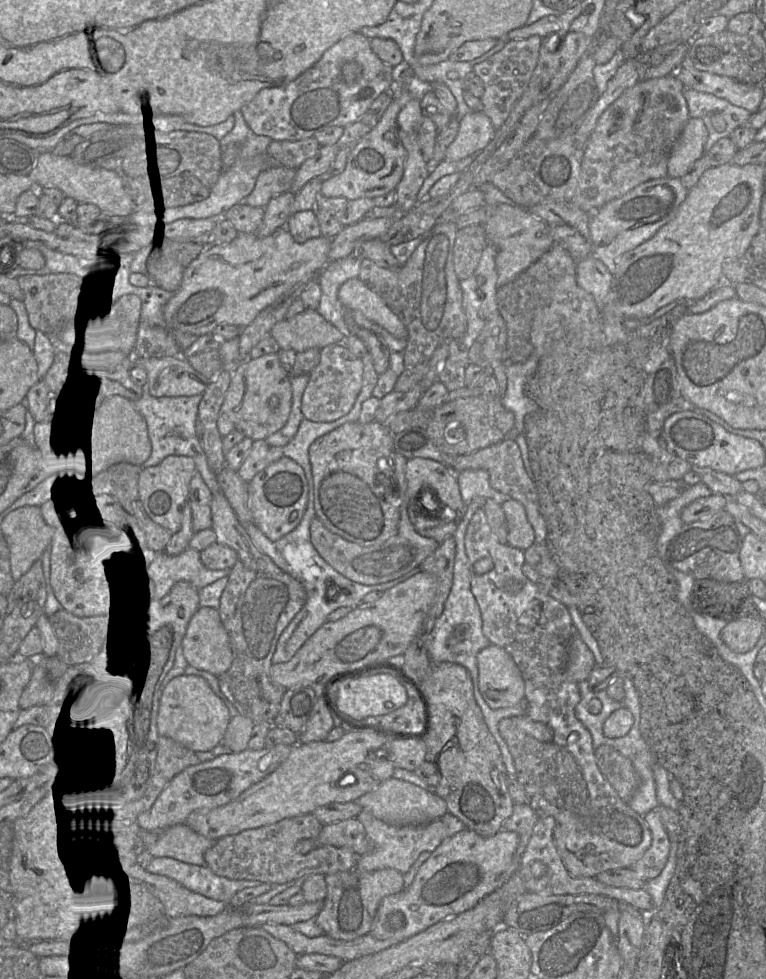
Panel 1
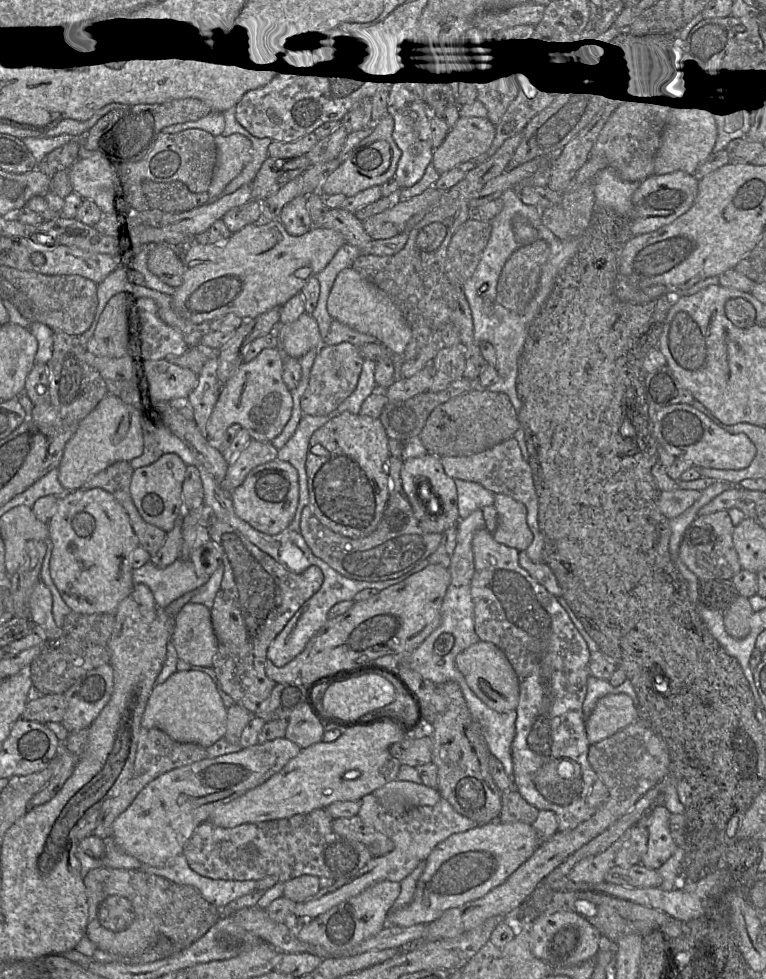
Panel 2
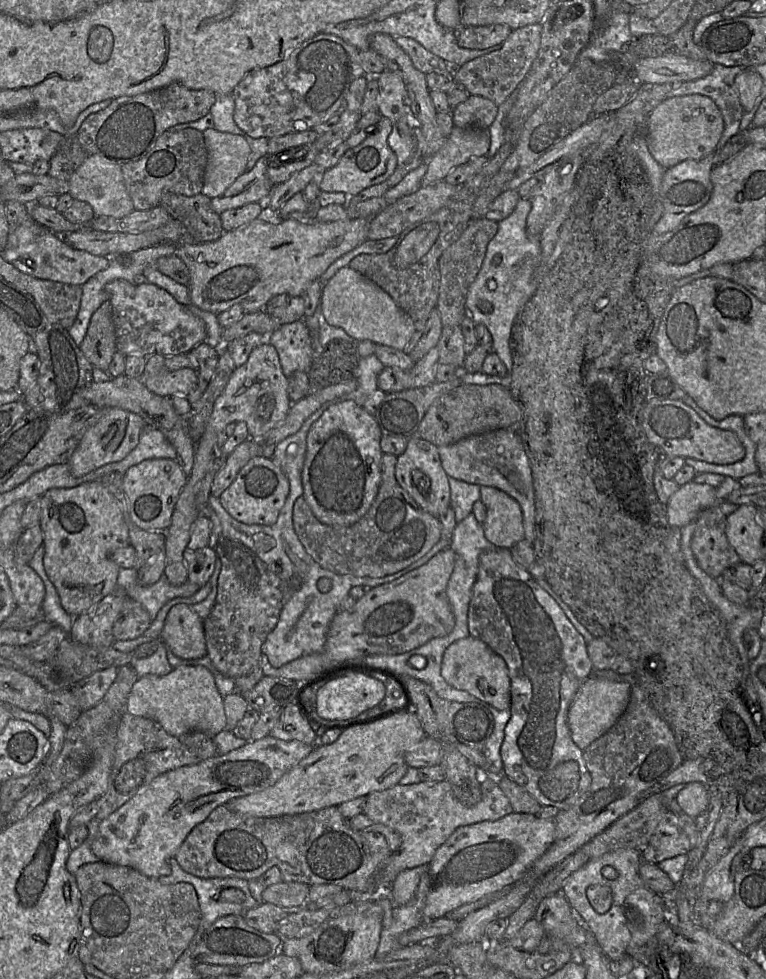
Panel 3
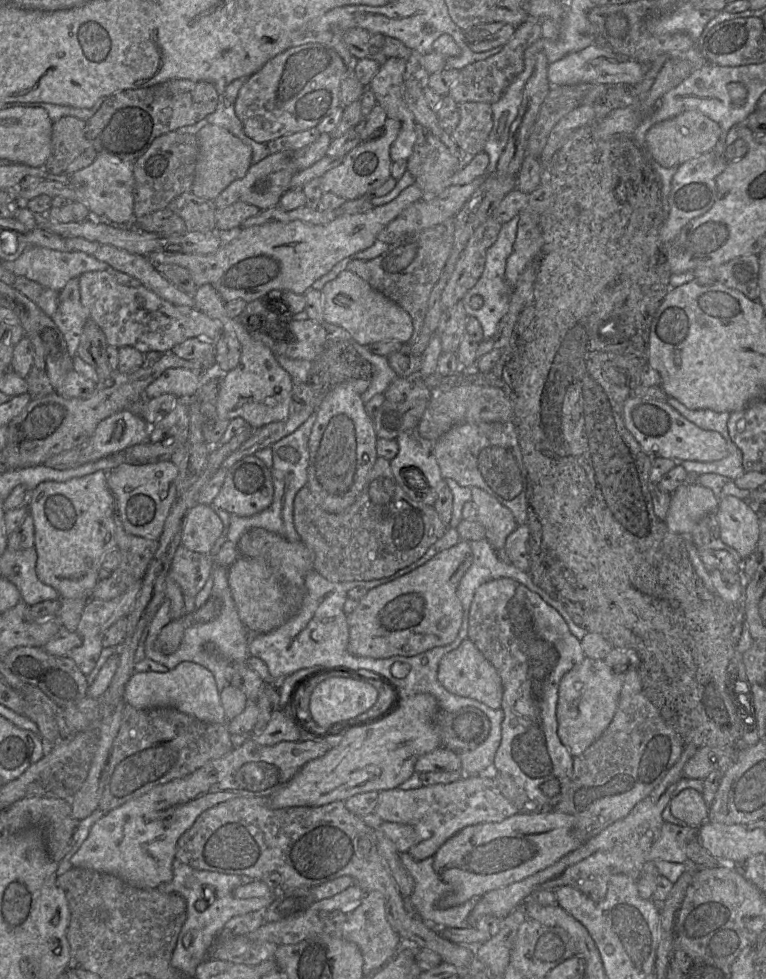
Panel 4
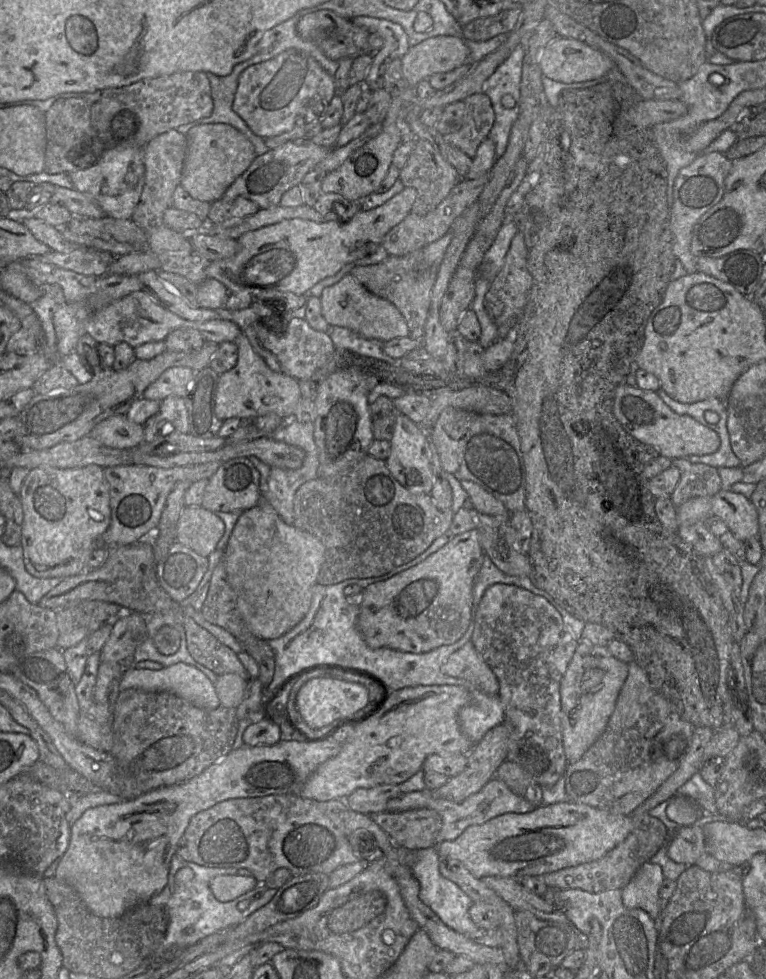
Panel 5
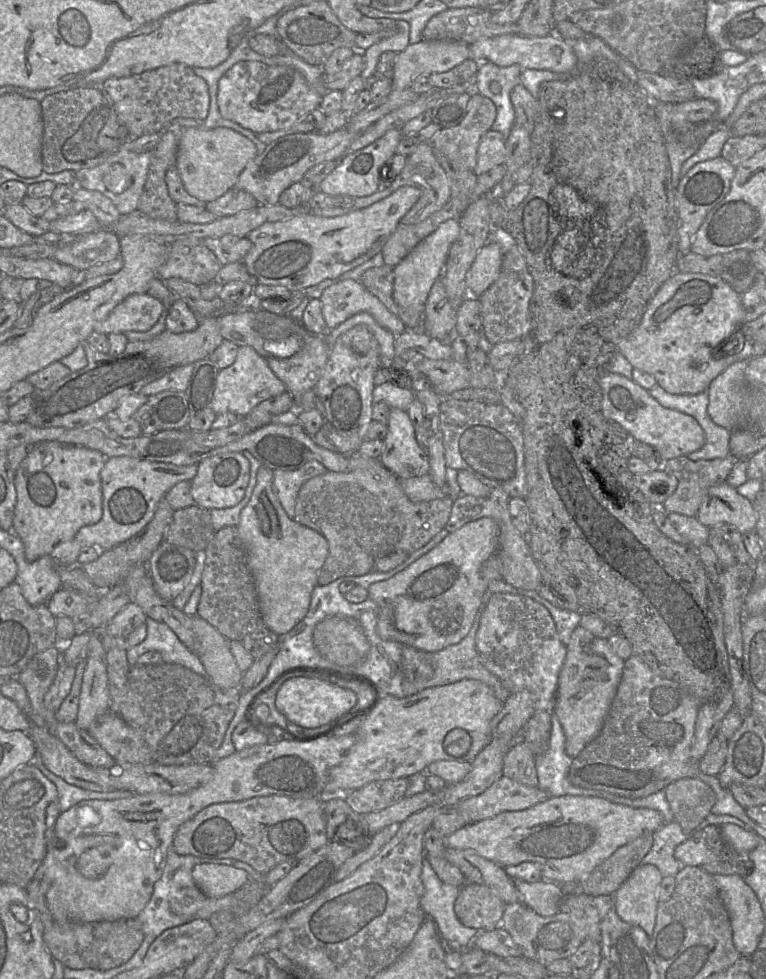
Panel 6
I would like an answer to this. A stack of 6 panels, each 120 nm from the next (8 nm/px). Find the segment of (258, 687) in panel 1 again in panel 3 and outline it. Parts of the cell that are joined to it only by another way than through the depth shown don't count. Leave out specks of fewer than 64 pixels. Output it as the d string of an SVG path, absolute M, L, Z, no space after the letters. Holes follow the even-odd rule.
M222 534L218 538L215 550L221 559L222 567L214 606L204 620L207 656L221 674L234 681L236 691L246 692L264 677L260 666L262 644L275 628L283 606L299 589L302 581L299 577L282 577L242 542Z

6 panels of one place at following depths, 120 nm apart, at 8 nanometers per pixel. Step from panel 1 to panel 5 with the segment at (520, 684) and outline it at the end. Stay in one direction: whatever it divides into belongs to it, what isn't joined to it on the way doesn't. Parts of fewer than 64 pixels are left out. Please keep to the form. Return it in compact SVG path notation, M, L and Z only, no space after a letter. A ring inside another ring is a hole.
M472 641L452 653L442 666L442 672L455 678L463 678L474 684L481 691L497 695L499 681L477 652Z

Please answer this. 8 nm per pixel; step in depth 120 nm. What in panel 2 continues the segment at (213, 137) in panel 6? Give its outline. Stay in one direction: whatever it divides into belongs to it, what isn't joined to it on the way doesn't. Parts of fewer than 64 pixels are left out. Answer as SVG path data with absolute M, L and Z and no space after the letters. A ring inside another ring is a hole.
M239 133L215 137L217 162L208 189L210 201L217 198L224 188L236 178L252 159L251 141Z

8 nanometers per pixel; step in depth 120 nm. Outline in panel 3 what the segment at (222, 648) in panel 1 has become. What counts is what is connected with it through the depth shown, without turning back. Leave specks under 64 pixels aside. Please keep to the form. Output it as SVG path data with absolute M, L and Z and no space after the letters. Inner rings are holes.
M184 603L169 611L161 639L177 657L190 660L207 655L204 620Z

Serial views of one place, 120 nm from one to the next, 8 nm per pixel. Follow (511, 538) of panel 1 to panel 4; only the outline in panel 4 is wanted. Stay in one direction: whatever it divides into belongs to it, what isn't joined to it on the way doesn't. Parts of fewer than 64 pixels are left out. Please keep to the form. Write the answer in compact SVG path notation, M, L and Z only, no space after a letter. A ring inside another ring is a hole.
M470 487L478 511L477 521L485 528L486 539L495 551L505 547L508 536L518 523L511 510L479 487Z

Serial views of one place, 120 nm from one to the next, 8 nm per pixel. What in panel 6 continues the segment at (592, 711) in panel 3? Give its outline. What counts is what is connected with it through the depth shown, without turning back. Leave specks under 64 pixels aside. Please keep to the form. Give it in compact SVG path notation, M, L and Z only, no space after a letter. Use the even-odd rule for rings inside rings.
M581 625L572 632L567 644L567 655L559 674L555 700L555 713L566 737L566 753L571 758L576 758L600 733L621 681L624 664L625 660L614 653L607 639L596 637Z

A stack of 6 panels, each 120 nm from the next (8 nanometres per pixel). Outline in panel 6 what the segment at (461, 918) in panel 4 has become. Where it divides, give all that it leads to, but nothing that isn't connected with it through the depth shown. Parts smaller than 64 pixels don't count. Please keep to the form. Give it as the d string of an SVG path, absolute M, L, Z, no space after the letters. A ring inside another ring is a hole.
M423 859L421 879L424 891L420 905L427 917L435 922L442 942L448 950L462 951L474 945L474 939L480 932L473 927L463 925L454 912L454 902L459 894L460 887L442 882L427 859Z

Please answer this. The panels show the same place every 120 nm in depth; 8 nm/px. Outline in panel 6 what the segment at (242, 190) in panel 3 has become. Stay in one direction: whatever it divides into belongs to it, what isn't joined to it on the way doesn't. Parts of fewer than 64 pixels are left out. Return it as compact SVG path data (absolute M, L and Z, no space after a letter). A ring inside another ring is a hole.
M345 127L330 134L312 132L283 136L268 144L264 151L253 159L239 175L235 187L250 193L259 205L276 205L280 194L292 184L300 182L310 168L323 162L342 159L357 135L359 134L353 134Z

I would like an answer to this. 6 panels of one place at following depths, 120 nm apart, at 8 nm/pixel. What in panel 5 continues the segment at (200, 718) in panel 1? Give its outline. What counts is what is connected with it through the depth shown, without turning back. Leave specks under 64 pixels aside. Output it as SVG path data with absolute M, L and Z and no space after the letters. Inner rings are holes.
M181 662L159 670L132 666L124 673L120 683L121 691L129 688L136 688L149 692L170 692L204 710L213 710L221 706L214 683L202 670L188 663Z

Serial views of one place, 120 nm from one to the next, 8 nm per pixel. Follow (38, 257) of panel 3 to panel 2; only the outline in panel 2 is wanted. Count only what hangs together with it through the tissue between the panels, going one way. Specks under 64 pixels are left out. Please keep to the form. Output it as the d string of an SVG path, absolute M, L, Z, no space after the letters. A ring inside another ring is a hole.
M35 242L35 250L32 249L31 252L42 254L45 262L41 266L33 264L31 270L28 271L43 275L78 275L99 284L117 267L118 257L88 252L64 245L48 246Z

